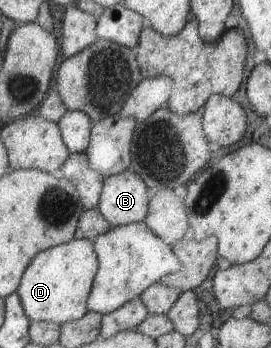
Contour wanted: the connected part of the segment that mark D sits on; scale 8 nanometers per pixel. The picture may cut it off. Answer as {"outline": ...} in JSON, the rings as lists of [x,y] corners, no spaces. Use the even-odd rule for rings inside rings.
{"outline":[[[73,238],[38,252],[22,272],[16,290],[25,316],[30,321],[58,325],[82,317],[87,311],[87,297],[97,269],[97,257],[91,240]]]}

